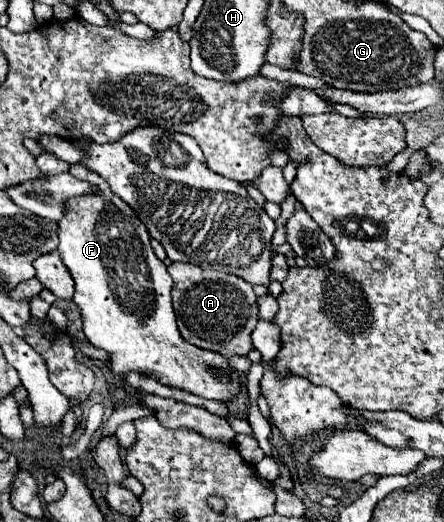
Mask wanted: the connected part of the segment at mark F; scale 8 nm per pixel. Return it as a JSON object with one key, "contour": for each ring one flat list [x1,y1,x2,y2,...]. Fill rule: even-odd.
{"contour":[[72,164,70,174,102,190,98,196,80,196,66,202,68,214,58,224,58,252,76,282,72,300,80,308,82,330,88,342,108,356,106,366,112,374,112,398,118,404,128,404,132,398,132,388,124,380,128,372,224,404,236,398,244,384,242,374,230,366,228,358,186,342,178,332,170,296,172,278,164,262,156,258,150,246,150,234,136,212,114,196,104,186,104,180,88,172,88,168]]}

